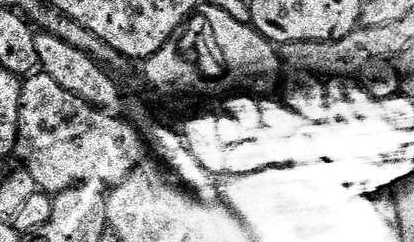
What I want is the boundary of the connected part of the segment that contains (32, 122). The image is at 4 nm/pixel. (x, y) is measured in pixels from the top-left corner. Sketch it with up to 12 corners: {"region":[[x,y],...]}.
{"region":[[31,74],[17,162],[35,188],[120,184],[147,158],[133,122]]}

